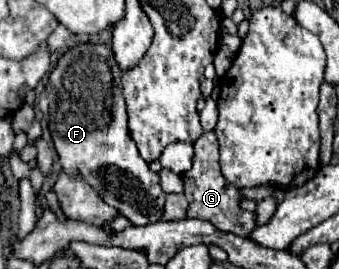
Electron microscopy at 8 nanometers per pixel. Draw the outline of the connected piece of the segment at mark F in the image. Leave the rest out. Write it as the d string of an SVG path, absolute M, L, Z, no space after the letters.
M92 42L78 44L66 50L56 62L44 92L38 96L38 106L48 122L48 128L52 130L52 140L62 168L68 174L78 172L92 188L100 192L106 204L118 208L134 226L146 226L162 218L166 194L160 188L160 176L148 168L142 156L138 156L138 148L130 138L120 78L122 70L118 68L112 50L106 44L92 44Z

